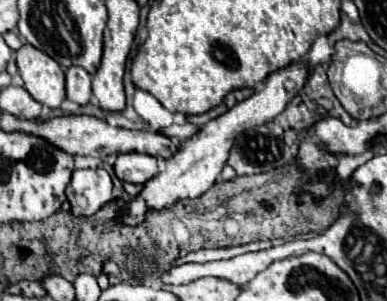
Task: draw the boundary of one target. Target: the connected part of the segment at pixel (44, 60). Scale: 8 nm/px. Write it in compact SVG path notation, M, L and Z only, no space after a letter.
M26 43L16 51L16 65L24 79L24 89L38 103L52 109L60 107L60 103L66 99L64 69L52 57Z

